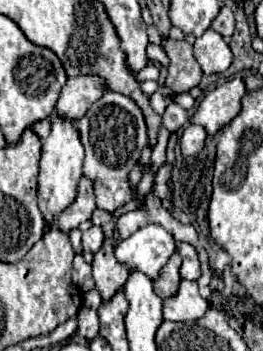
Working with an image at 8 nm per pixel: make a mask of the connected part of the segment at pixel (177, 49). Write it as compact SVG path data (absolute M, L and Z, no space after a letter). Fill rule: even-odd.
M168 38L164 50L170 60L166 84L176 92L188 92L190 88L200 84L202 70L192 56L192 46L186 40L173 40Z

